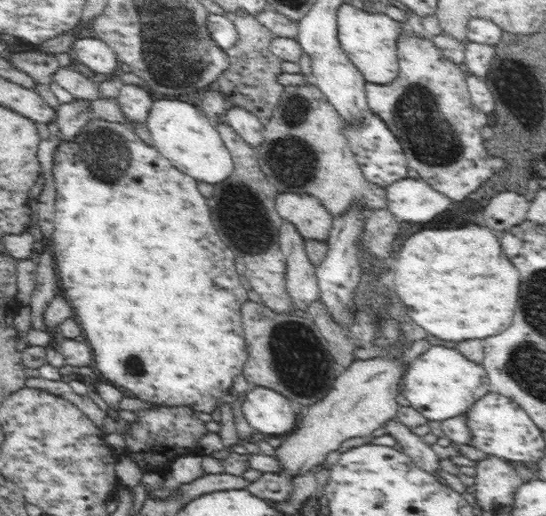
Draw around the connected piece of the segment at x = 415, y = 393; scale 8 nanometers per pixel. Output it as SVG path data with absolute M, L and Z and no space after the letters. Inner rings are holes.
M432 346L430 350L420 354L407 368L403 379L404 385L400 387L402 402L421 412L428 420L443 421L453 416L465 414L471 404L490 392L489 378L483 365L466 360L461 352L452 350L452 348L444 348L444 346Z

